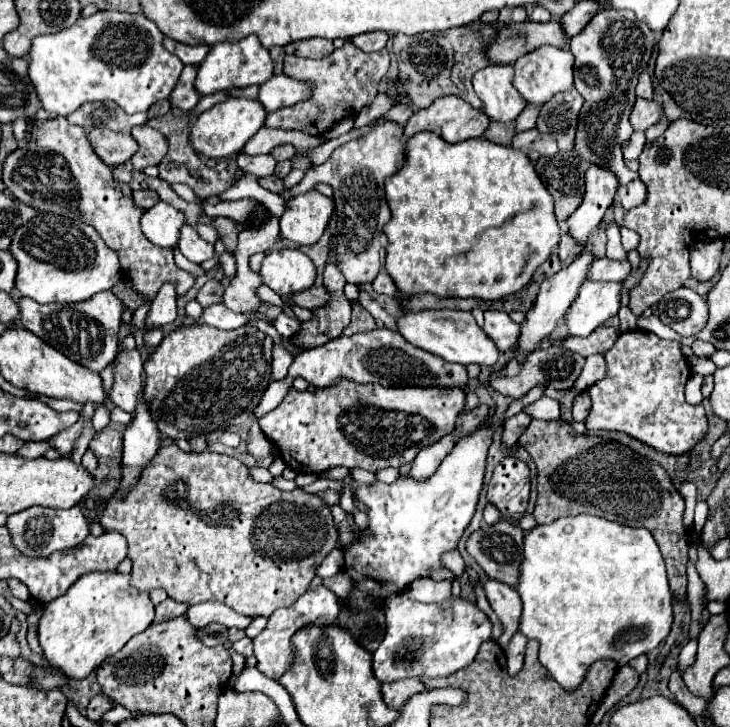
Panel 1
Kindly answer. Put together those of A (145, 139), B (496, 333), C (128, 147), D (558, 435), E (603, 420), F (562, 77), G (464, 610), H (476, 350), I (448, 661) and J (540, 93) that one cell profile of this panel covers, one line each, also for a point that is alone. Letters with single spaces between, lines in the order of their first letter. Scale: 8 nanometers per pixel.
A
B
C
D
E
F J
G I
H

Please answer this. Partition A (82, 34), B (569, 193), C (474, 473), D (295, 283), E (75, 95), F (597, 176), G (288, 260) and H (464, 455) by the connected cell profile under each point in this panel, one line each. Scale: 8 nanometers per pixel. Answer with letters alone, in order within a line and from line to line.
A E
B
C H
D G
F

